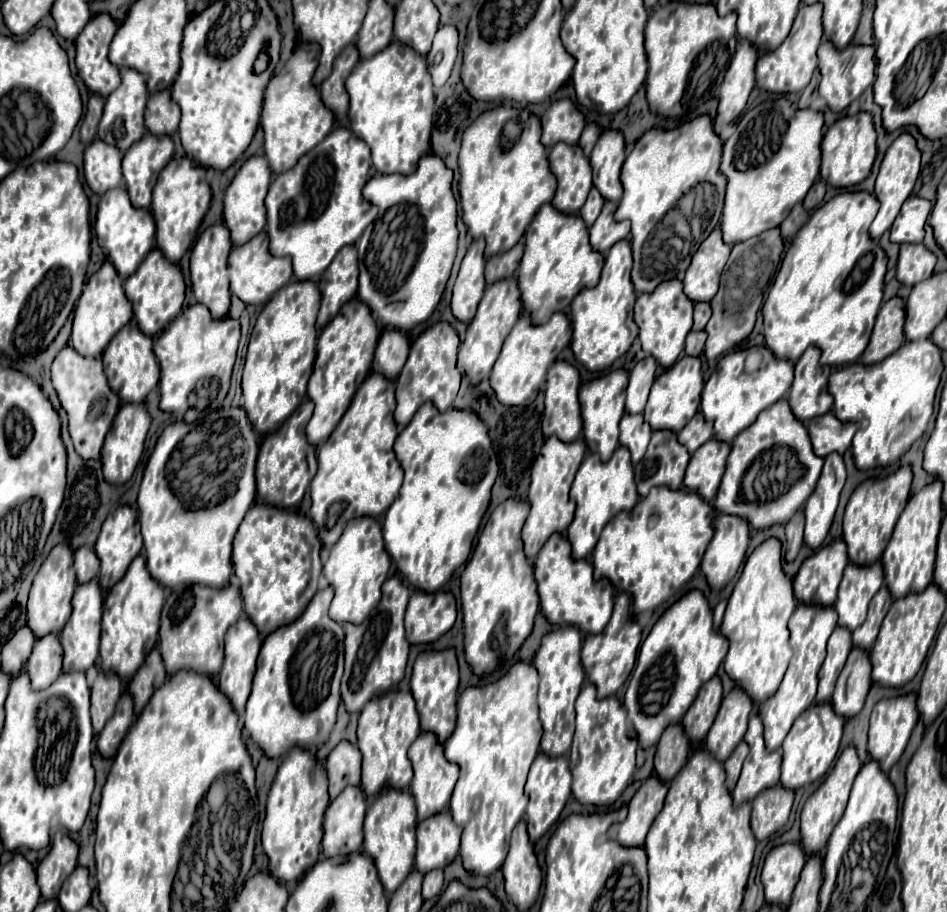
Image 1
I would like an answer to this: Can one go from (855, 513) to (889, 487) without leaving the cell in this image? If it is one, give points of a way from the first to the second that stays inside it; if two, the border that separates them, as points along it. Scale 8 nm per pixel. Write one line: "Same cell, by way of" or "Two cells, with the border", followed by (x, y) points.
Same cell, by way of (870, 497)

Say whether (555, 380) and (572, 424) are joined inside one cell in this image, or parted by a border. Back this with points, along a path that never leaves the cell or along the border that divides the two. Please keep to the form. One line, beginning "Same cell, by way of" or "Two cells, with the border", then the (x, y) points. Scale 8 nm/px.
Same cell, by way of (556, 387), (570, 404)

